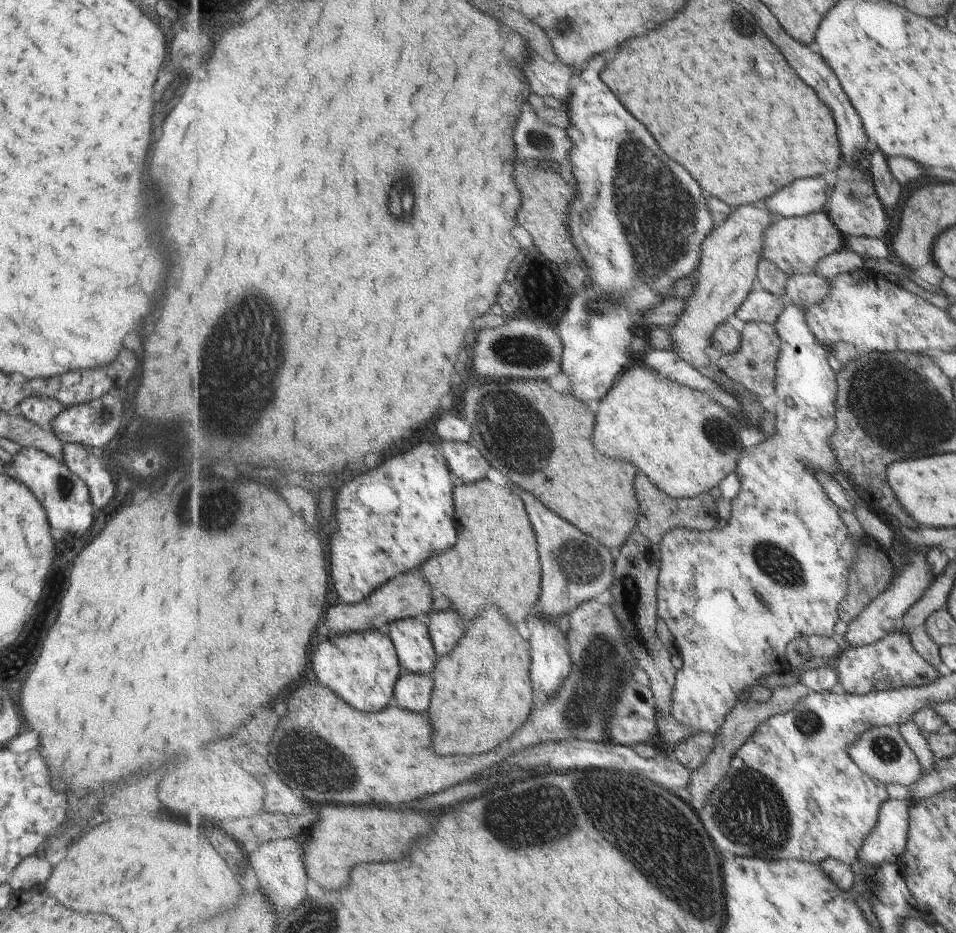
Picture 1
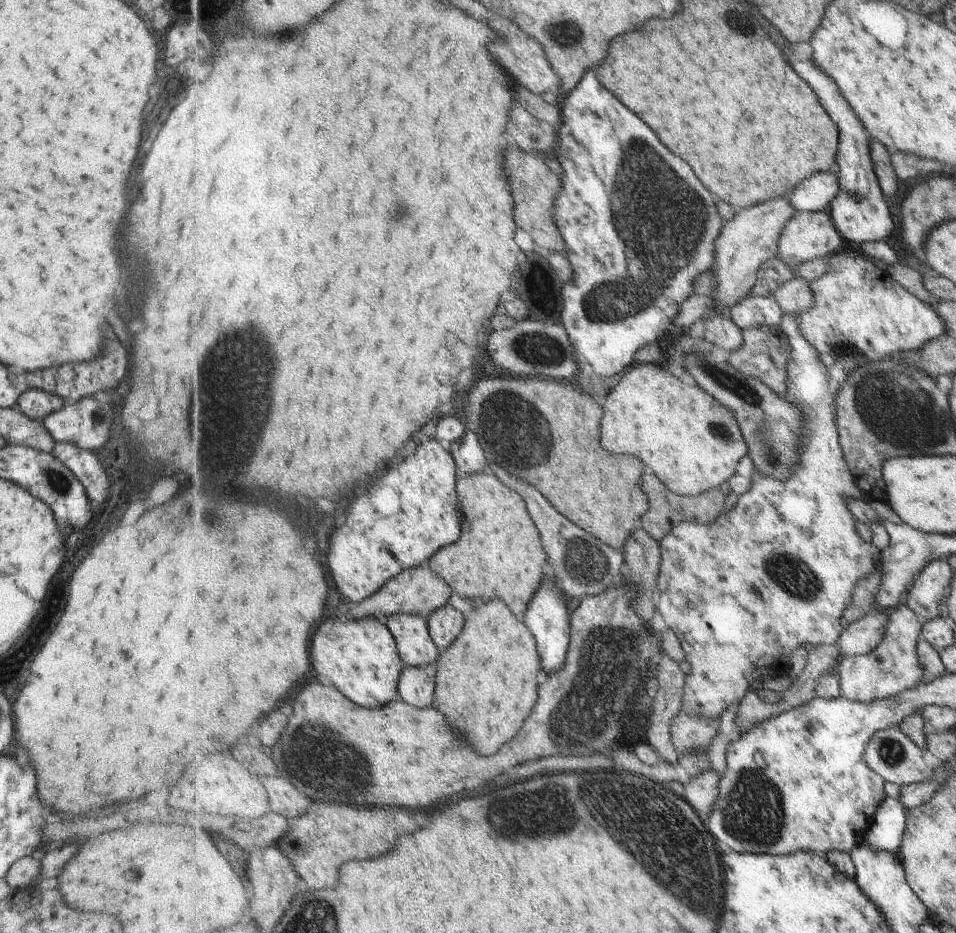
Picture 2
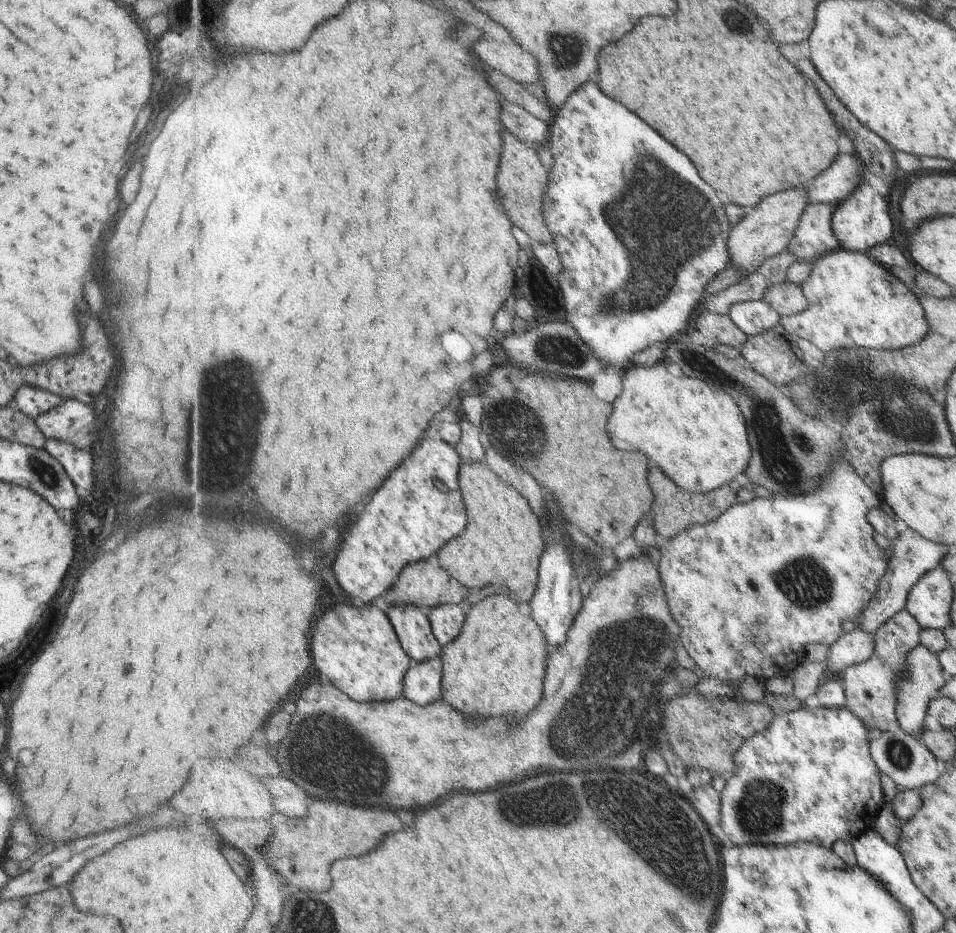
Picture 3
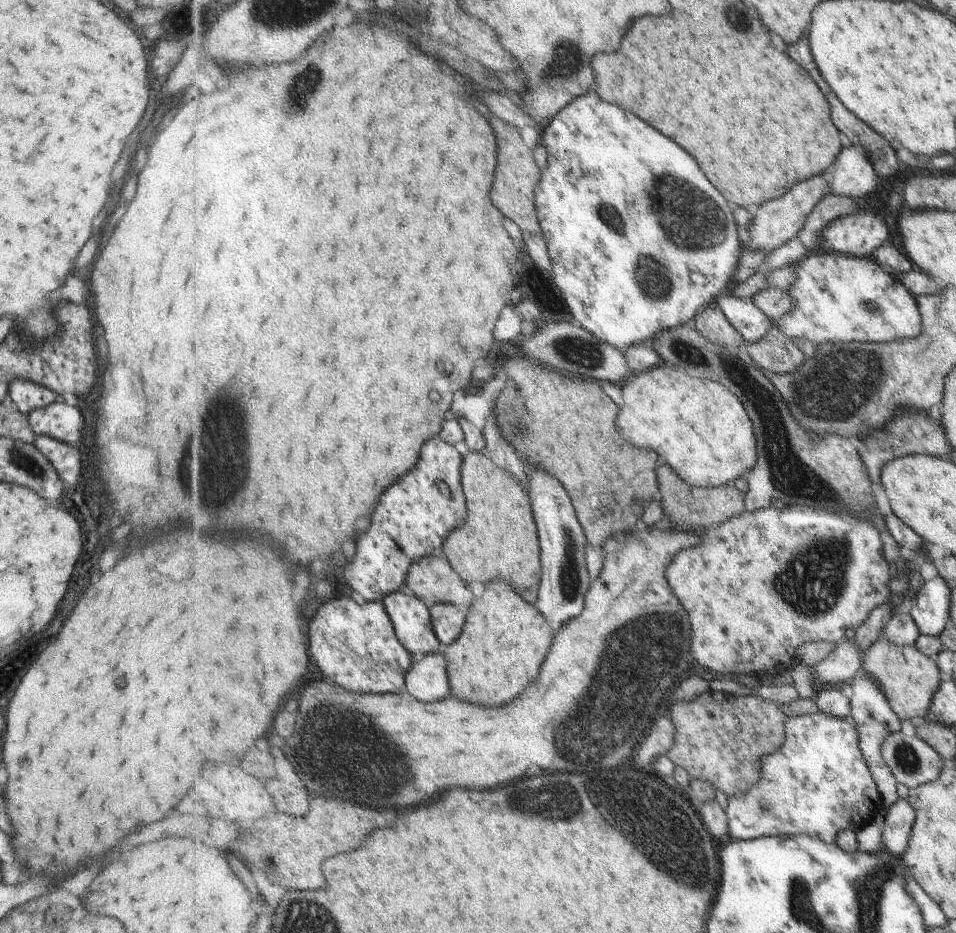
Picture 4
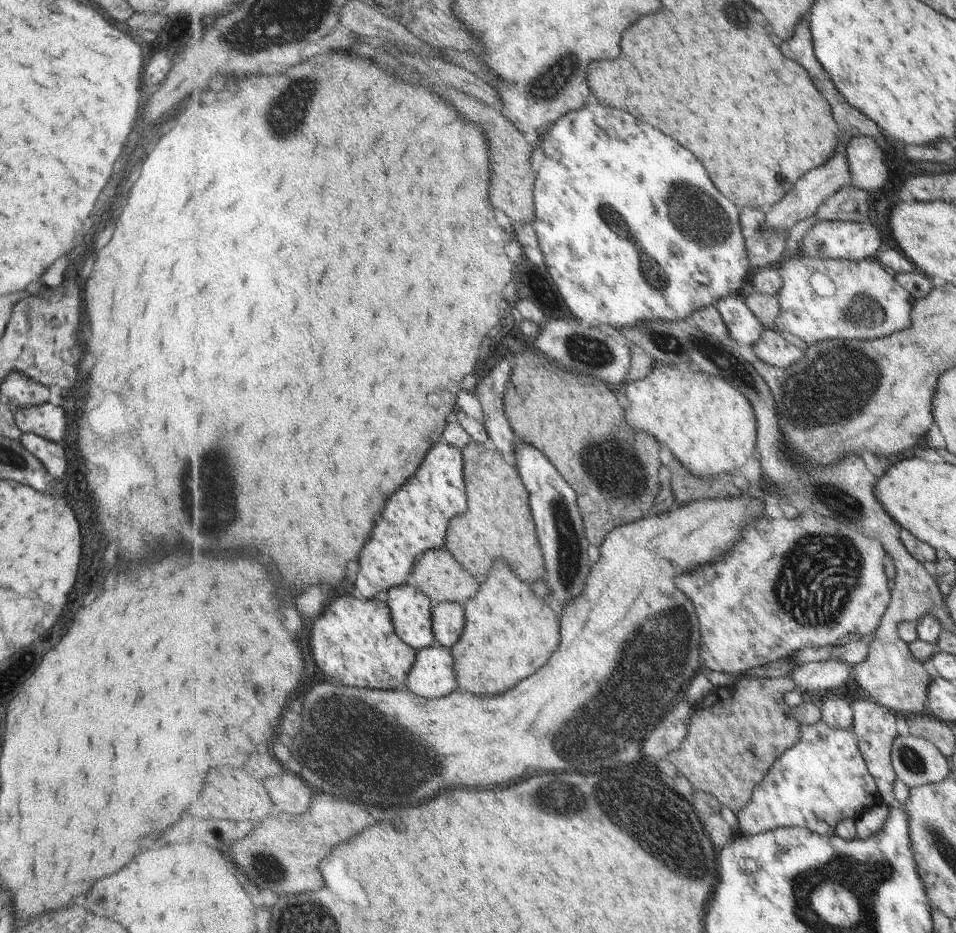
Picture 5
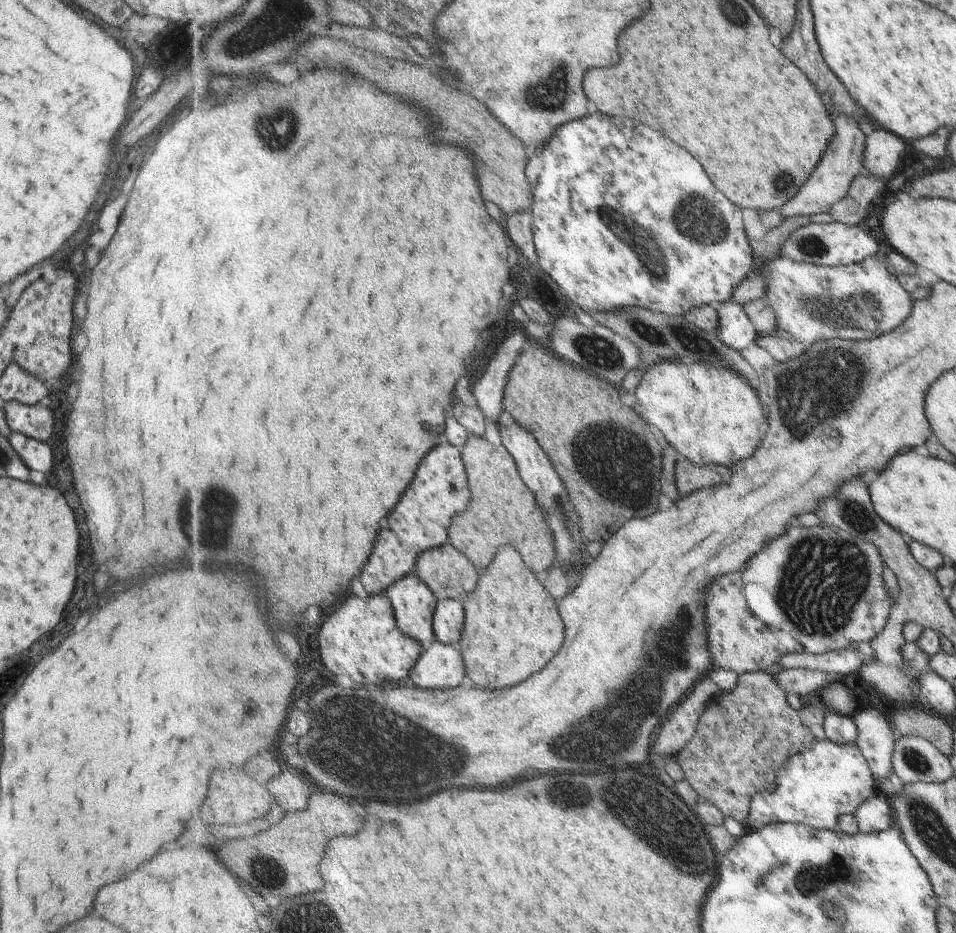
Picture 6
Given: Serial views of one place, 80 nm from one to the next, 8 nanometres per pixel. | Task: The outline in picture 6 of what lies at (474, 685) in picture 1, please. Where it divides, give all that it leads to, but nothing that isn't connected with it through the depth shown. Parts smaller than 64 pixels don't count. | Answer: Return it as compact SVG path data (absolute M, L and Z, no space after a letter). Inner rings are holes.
M514 546L501 547L495 564L491 564L487 572L489 574L481 576L477 590L463 601L466 626L458 648L462 650L468 668L467 684L477 684L481 688L487 688L489 684L491 689L502 689L527 680L557 656L557 652L565 644L565 622L559 614L560 607L555 604L555 596L543 586L543 582L525 564L523 556Z

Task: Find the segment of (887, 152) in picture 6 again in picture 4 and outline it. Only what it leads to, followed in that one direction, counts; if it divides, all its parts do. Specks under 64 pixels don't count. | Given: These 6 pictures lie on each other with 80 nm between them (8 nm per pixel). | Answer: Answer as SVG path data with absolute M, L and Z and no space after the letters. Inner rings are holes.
M850 144L845 147L836 160L832 170L828 172L830 181L830 194L852 196L861 198L873 194L883 177L879 177L872 167L872 162L866 155L866 150L861 146Z

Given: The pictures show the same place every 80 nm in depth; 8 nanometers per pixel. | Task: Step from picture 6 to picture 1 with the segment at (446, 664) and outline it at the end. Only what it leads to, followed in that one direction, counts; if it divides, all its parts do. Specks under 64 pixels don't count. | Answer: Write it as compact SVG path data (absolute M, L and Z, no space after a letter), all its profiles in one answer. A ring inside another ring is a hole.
M406 671L398 680L394 690L395 704L409 710L429 710L434 691L433 673L412 673Z

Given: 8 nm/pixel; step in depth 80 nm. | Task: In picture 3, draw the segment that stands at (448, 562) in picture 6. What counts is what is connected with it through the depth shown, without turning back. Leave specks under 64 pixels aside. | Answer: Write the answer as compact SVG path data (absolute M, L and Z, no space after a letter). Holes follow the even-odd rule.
M431 559L422 560L418 563L411 563L402 570L400 579L391 592L387 594L379 603L383 606L393 603L411 603L415 606L420 606L424 610L431 610L433 607L448 605L448 604L463 604L465 601L465 588L460 580L454 579L438 562Z

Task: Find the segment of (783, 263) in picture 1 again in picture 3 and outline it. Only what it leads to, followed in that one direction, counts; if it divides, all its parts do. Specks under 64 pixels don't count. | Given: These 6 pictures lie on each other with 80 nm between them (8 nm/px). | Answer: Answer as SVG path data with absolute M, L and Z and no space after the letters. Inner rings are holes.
M811 203L805 210L796 230L795 238L790 242L788 250L795 254L799 262L811 263L815 258L838 252L842 249L838 236L834 231L834 214L837 206L827 203Z

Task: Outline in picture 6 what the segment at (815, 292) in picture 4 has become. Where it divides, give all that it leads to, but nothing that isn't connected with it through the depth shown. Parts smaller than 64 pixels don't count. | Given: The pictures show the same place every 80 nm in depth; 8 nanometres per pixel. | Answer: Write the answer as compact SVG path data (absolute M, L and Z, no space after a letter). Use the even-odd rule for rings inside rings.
M780 256L763 262L760 268L768 285L766 301L776 314L778 326L803 345L811 346L828 340L869 340L897 328L911 310L911 300L906 289L891 276L881 259L867 257L852 265L823 266L800 263Z

